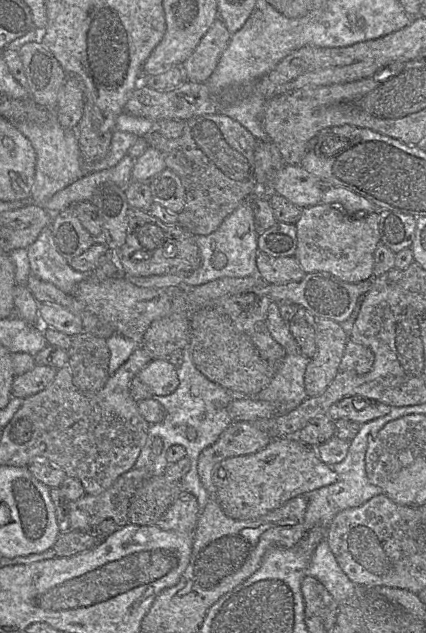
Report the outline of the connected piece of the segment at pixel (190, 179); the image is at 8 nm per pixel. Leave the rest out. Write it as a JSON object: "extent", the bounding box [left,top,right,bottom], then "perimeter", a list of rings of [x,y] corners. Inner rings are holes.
{"extent":[144,113,276,235],"perimeter":[[[221,113],[189,118],[180,137],[164,137],[156,128],[144,135],[149,146],[157,149],[168,169],[181,179],[186,190],[185,204],[178,215],[178,224],[192,235],[208,235],[242,202],[249,200],[259,234],[270,228],[276,219],[267,195],[256,194],[254,152],[258,140],[236,120]]]}

